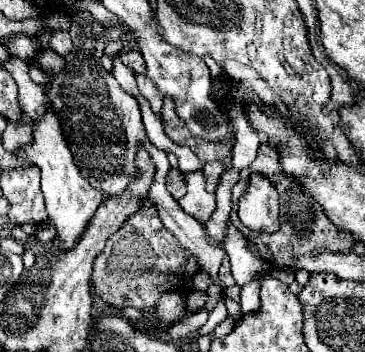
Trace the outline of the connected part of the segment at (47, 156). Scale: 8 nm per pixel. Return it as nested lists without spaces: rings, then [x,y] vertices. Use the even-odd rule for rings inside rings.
[[[48,110],[48,114],[36,122],[34,142],[26,148],[26,156],[30,158],[32,164],[36,164],[42,170],[42,194],[46,200],[46,212],[50,222],[56,226],[56,240],[60,250],[68,250],[76,246],[76,242],[82,238],[100,202],[104,202],[104,198],[110,198],[110,196],[104,194],[102,190],[92,188],[90,182],[80,176],[80,170],[74,164],[70,148],[62,136],[58,118],[52,110]]]

